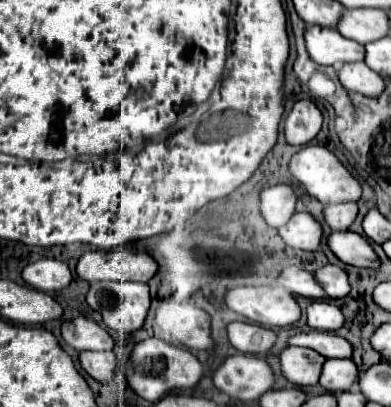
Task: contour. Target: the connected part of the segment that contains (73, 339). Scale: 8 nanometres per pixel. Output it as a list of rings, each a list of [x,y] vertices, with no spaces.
[[[86,317],[64,321],[62,339],[76,351],[112,351],[116,347],[114,337],[96,321]]]

